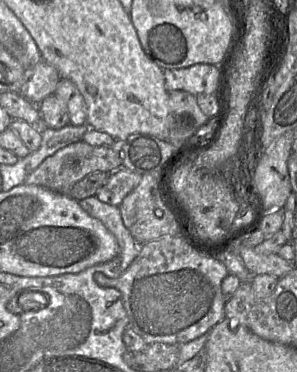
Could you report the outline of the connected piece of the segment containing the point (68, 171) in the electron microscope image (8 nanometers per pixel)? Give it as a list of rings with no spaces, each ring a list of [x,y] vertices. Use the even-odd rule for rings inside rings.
[[[81,140],[72,143],[46,158],[23,184],[37,185],[46,189],[69,194],[71,188],[85,176],[94,172],[114,172],[123,168],[122,162],[111,146],[91,146]]]

